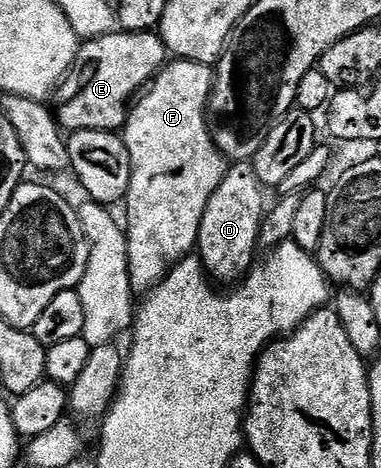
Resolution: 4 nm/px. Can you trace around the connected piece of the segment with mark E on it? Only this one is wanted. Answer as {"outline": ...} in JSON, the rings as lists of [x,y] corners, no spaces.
{"outline":[[[115,32],[83,41],[78,48],[76,65],[60,87],[60,94],[66,97],[66,103],[56,110],[59,126],[66,132],[121,131],[126,125],[128,107],[132,99],[167,61],[167,48],[161,37],[154,32]]]}

